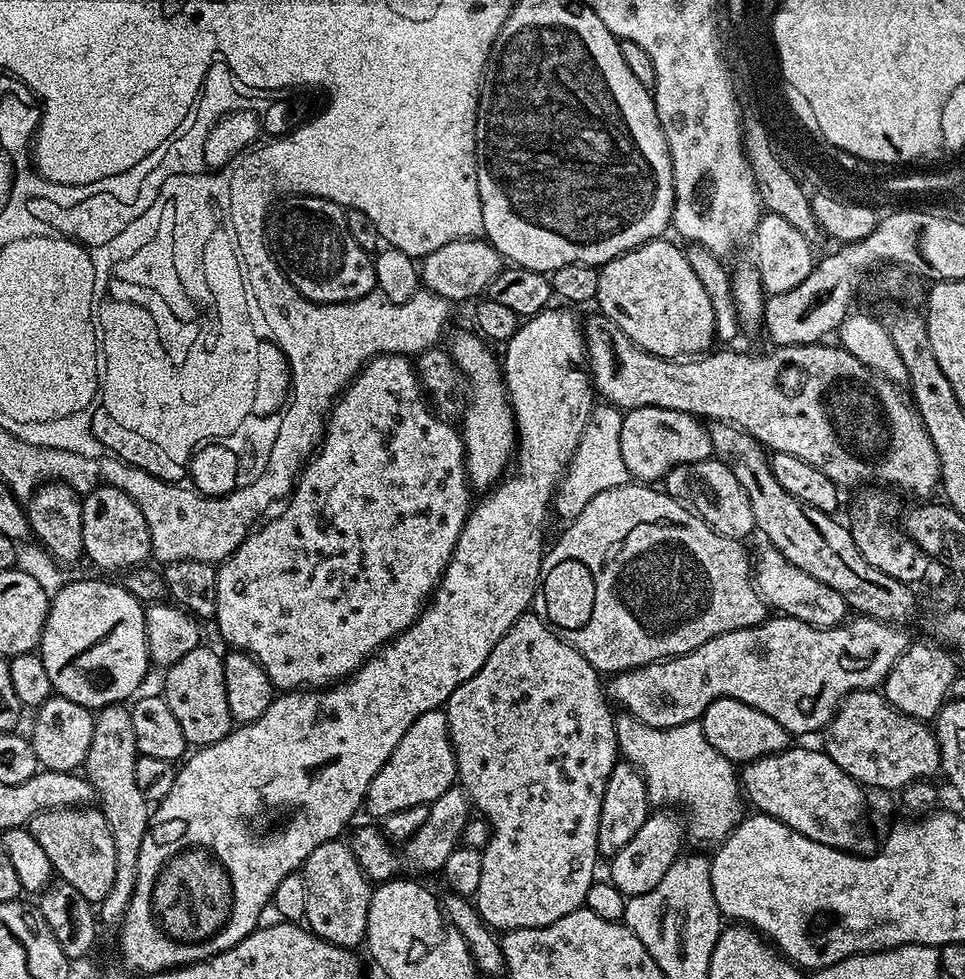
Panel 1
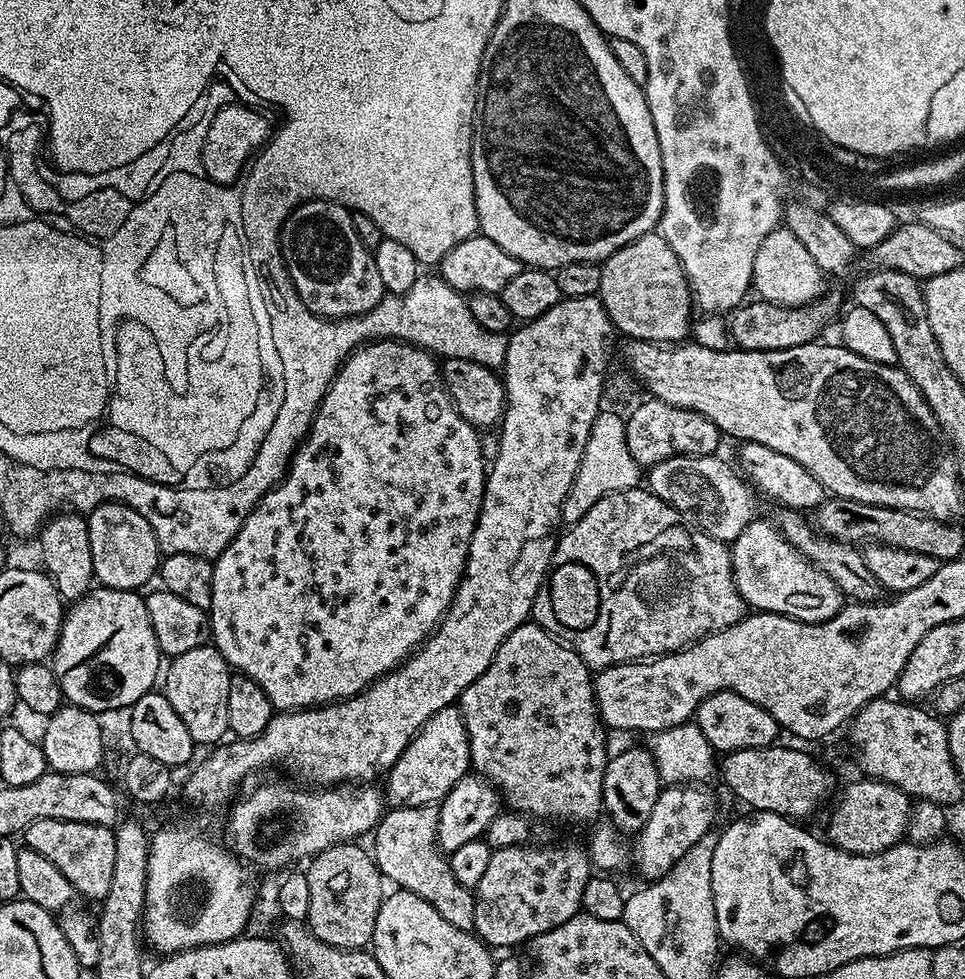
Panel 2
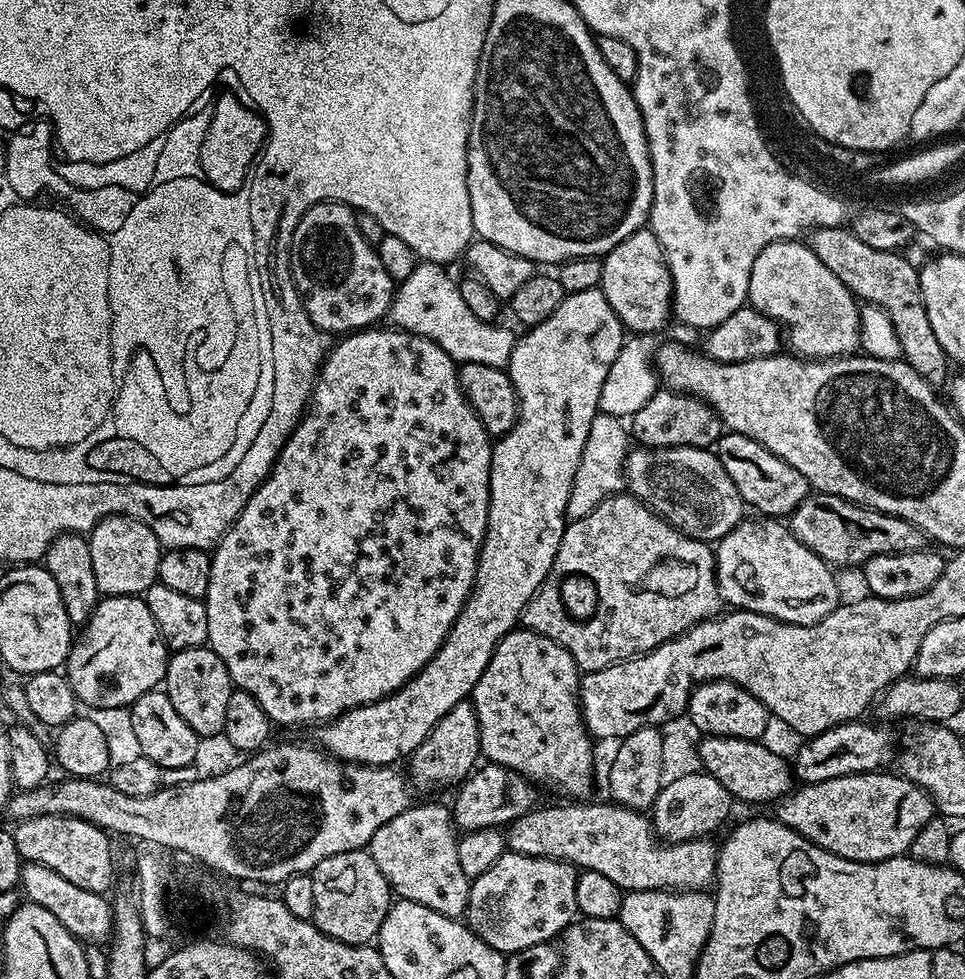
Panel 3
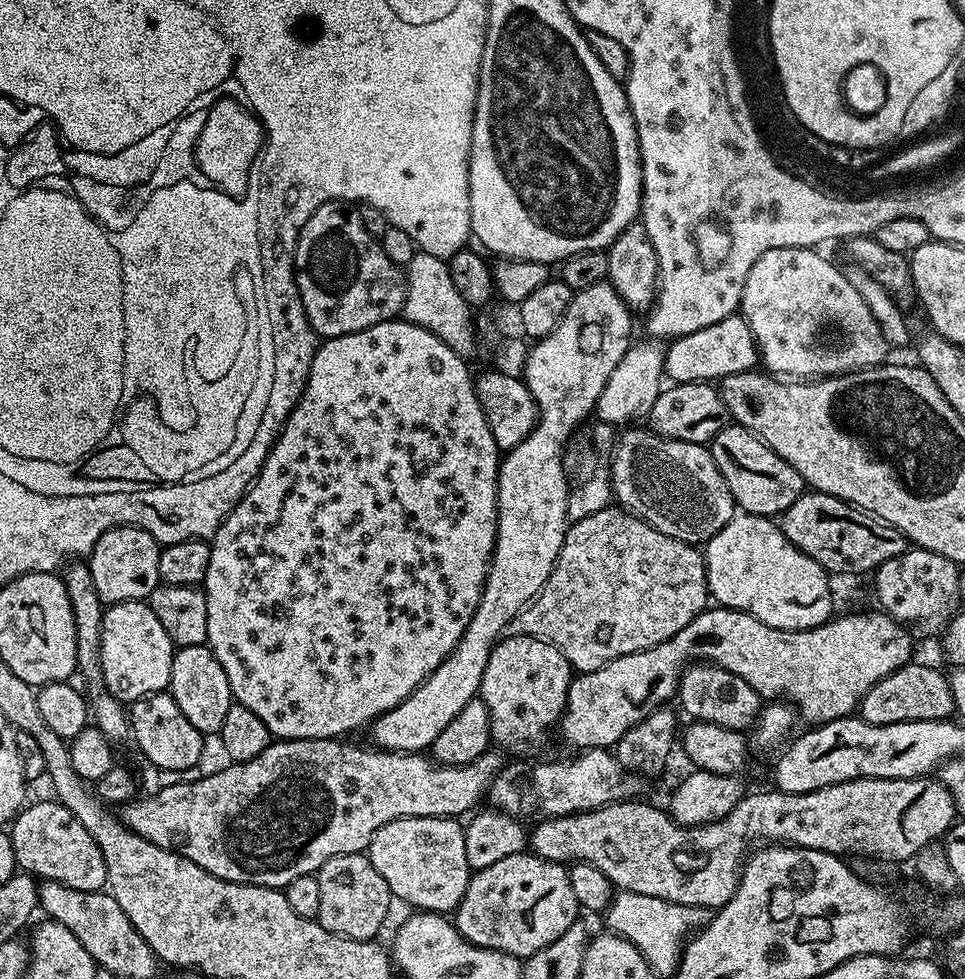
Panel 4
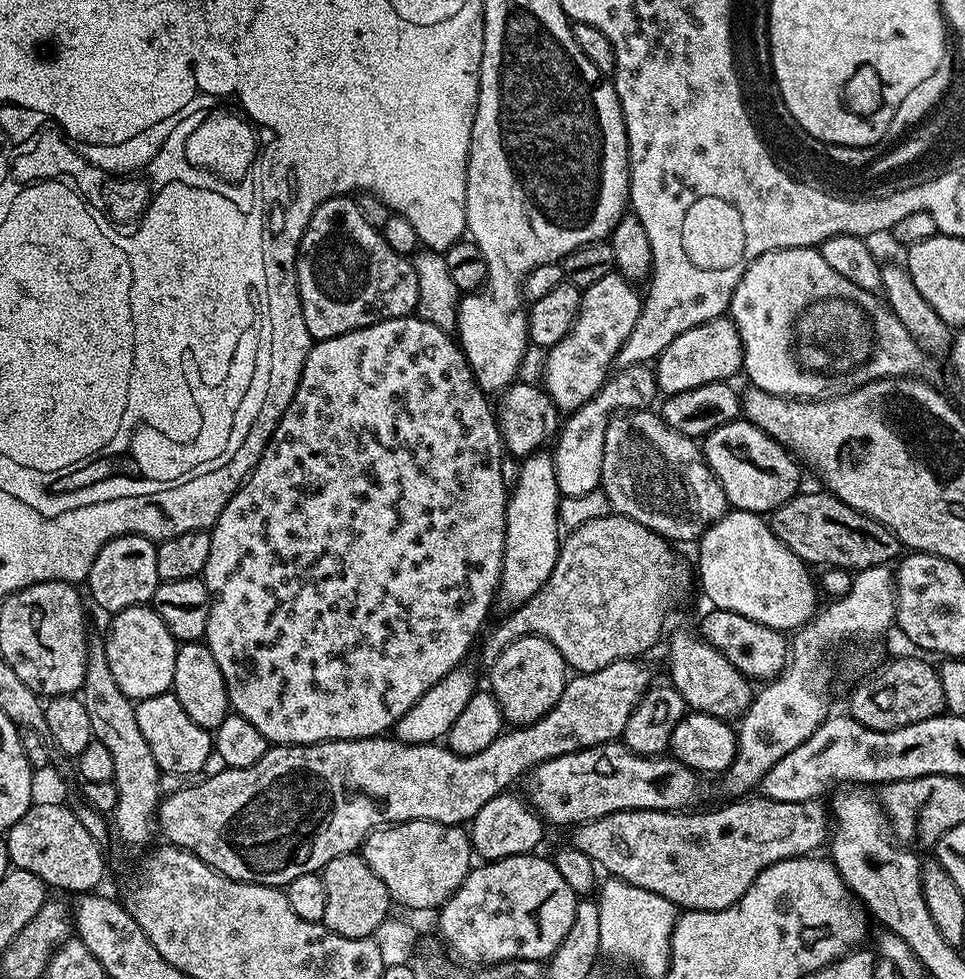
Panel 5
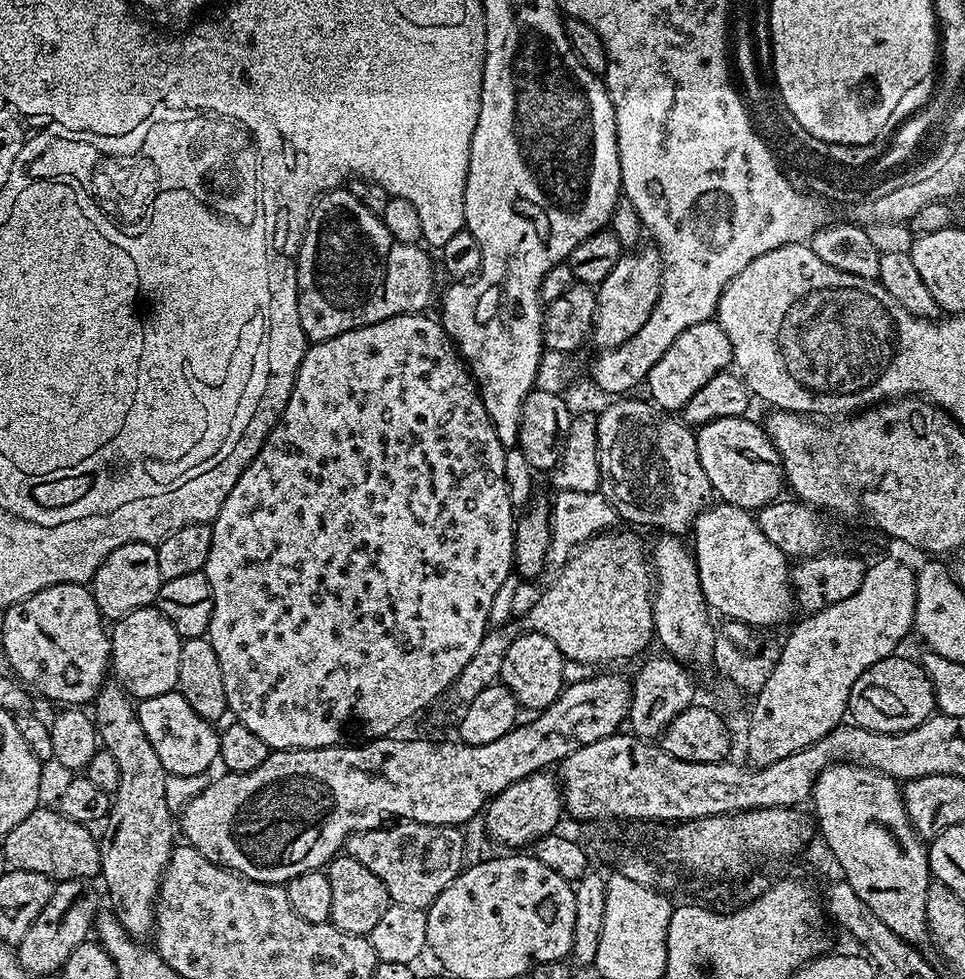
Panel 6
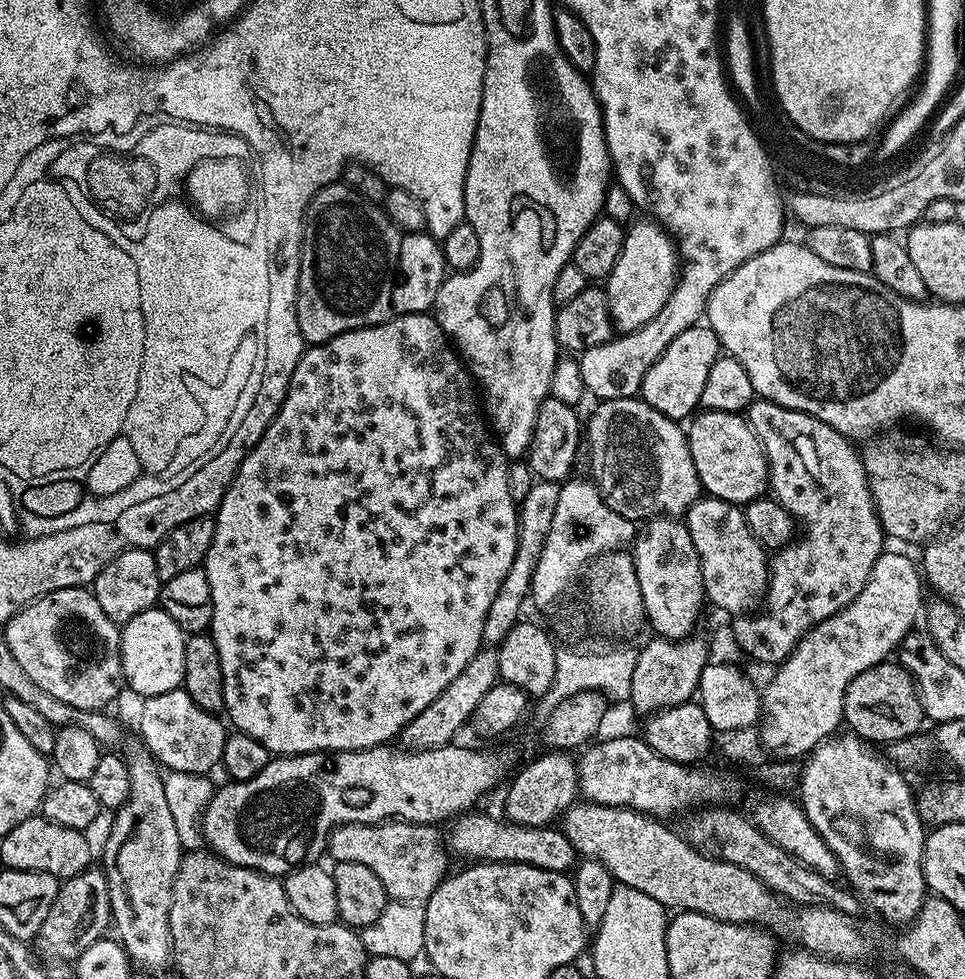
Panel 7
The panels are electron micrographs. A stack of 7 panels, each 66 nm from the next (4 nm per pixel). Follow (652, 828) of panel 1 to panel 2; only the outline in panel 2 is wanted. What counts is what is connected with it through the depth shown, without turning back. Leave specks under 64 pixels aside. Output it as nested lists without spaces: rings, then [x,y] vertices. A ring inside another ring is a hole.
[[[692,784],[668,786],[661,791],[658,802],[654,802],[654,810],[650,810],[646,826],[635,833],[636,845],[633,843],[630,848],[631,867],[636,867],[637,874],[645,876],[645,881],[651,882],[667,876],[682,854],[694,846],[694,842],[709,835],[708,831],[716,820],[716,800],[704,788],[707,787]]]

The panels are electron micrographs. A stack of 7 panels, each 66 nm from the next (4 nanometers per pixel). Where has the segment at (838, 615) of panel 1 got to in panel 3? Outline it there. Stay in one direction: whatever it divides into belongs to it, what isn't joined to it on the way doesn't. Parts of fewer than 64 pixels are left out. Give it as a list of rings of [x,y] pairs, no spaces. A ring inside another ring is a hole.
[[[776,518],[755,519],[741,520],[738,527],[715,545],[716,585],[720,587],[721,601],[736,610],[757,612],[791,624],[813,624],[826,618],[842,600],[836,576],[832,573],[835,571],[821,556],[814,554],[814,550],[802,546],[787,523]]]

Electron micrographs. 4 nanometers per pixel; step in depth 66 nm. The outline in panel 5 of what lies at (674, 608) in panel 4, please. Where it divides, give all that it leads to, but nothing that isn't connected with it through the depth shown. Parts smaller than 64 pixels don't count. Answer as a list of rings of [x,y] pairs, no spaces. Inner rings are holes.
[[[615,514],[599,516],[582,526],[571,529],[563,537],[560,546],[560,557],[556,559],[556,565],[547,582],[526,603],[520,605],[519,608],[511,609],[505,615],[508,617],[488,637],[486,637],[487,635],[483,637],[483,640],[485,639],[484,645],[482,645],[482,640],[479,648],[481,647],[480,656],[485,660],[485,665],[491,666],[502,654],[502,650],[506,650],[506,646],[518,642],[518,638],[522,638],[523,636],[541,636],[549,640],[560,651],[564,663],[568,665],[569,669],[575,670],[577,673],[597,672],[606,666],[610,666],[610,662],[614,662],[615,660],[643,657],[643,652],[648,652],[655,646],[656,639],[659,638],[660,631],[664,628],[664,619],[667,618],[668,611],[688,592],[688,568],[676,557],[676,552],[672,548],[675,547],[669,541],[665,540],[664,537],[659,536],[657,532],[649,532],[646,526],[642,526],[625,516],[617,516]]]

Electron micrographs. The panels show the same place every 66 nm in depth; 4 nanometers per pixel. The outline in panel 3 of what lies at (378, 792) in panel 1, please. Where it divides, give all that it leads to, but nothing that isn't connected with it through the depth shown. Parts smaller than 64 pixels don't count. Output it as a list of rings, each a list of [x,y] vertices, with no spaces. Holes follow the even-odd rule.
[[[466,699],[458,702],[458,706],[454,706],[454,710],[450,710],[450,714],[442,717],[434,726],[434,730],[430,730],[426,738],[422,738],[422,746],[418,746],[418,750],[414,750],[407,761],[409,764],[406,772],[411,783],[415,787],[417,784],[424,792],[430,791],[431,788],[451,789],[472,775],[480,759],[478,716],[471,699]]]

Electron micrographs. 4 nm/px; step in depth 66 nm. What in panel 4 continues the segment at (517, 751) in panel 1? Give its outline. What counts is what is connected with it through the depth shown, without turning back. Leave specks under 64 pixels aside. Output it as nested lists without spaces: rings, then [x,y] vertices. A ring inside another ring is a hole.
[[[505,635],[492,648],[478,693],[478,698],[486,702],[486,710],[490,710],[493,741],[500,743],[501,749],[510,748],[514,752],[538,743],[559,725],[573,679],[572,665],[549,640]],[[527,851],[510,854],[494,866],[473,871],[466,894],[454,913],[457,931],[478,947],[527,958],[550,946],[578,919],[568,868]]]

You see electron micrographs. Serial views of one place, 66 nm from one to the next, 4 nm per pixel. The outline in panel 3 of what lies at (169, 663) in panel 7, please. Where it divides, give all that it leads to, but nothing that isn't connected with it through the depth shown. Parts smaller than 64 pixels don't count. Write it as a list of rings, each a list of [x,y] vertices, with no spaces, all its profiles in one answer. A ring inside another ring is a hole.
[[[105,596],[97,604],[94,614],[79,633],[73,643],[66,661],[66,675],[81,705],[89,704],[92,708],[127,709],[142,694],[161,687],[168,669],[170,649],[160,639],[160,631],[150,614],[150,606],[140,596]]]

